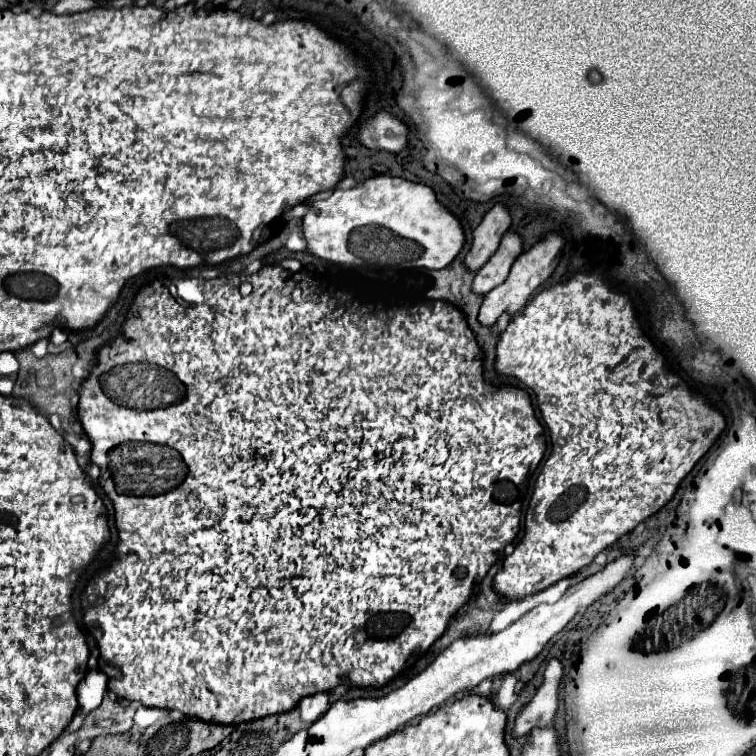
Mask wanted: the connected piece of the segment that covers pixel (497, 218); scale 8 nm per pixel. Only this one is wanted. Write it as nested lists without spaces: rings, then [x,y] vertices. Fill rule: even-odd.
[[[496,203],[472,233],[472,247],[464,257],[468,271],[478,271],[498,249],[502,235],[510,227],[510,213],[502,203]]]

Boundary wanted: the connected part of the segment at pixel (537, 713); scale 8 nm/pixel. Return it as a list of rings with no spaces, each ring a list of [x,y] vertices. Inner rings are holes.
[[[550,659],[544,671],[544,683],[538,687],[536,695],[516,713],[512,735],[522,737],[534,727],[548,727],[558,709],[558,685],[562,679],[562,663]]]

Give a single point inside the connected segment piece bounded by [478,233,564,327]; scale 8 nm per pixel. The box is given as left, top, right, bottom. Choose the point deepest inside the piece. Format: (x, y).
(535, 266)

